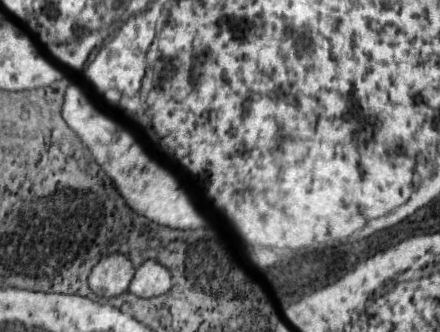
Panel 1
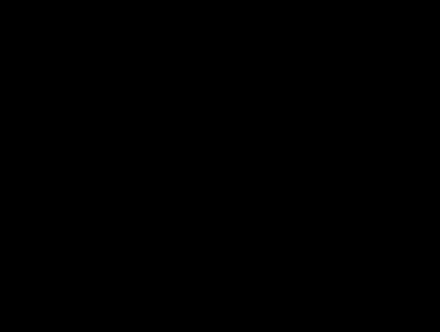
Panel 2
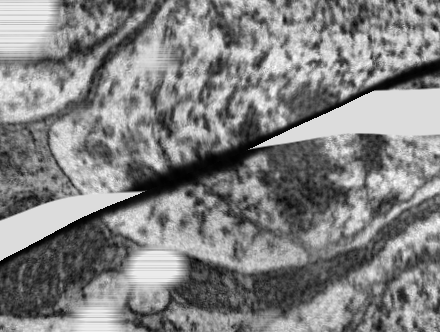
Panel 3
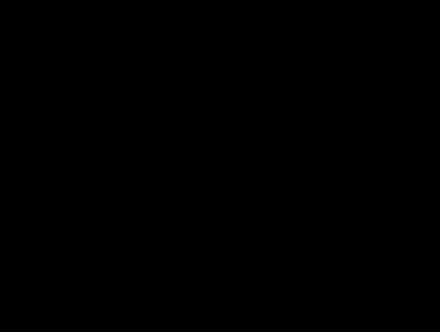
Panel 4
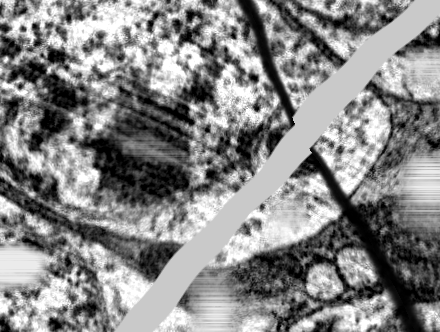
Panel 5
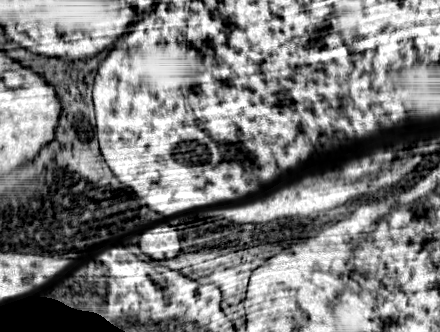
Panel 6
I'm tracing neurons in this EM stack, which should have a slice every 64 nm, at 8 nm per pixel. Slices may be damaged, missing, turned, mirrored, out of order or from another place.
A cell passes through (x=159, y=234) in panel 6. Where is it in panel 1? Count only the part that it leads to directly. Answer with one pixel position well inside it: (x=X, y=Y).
(x=151, y=280)

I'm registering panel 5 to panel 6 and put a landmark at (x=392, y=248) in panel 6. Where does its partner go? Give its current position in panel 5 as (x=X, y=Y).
(x=66, y=276)

